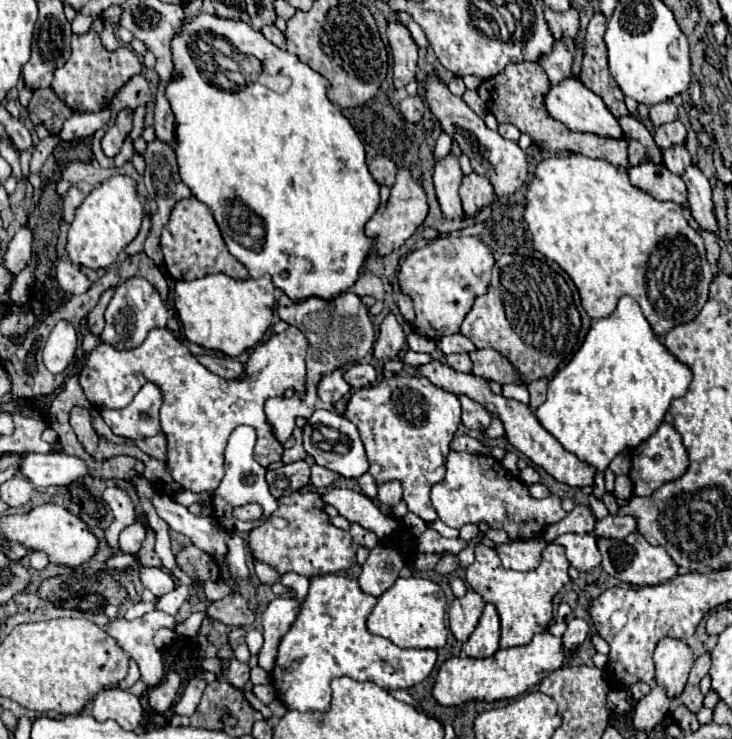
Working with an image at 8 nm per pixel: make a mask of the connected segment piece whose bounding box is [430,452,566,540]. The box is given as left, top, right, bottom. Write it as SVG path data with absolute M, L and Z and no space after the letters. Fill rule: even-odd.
M468 452L448 454L446 478L432 486L430 496L438 518L446 526L462 528L464 524L480 524L484 520L490 528L504 530L510 540L542 538L546 526L566 516L558 496L536 500L530 496L528 486L520 478L510 476L510 472L506 472L496 458L474 456Z

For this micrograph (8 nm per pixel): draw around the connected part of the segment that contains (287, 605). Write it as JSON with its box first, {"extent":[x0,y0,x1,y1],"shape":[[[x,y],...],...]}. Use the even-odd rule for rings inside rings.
{"extent":[258,596,298,672],"shape":[[[278,596],[268,602],[262,612],[262,626],[264,626],[264,646],[258,654],[258,666],[266,672],[274,668],[278,642],[294,624],[294,616],[298,616],[298,602],[294,598]]]}

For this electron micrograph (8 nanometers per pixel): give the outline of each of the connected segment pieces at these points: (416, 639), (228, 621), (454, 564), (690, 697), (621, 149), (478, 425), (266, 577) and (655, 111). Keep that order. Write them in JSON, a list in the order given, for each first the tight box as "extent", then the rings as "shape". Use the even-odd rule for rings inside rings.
[{"extent":[366,578,448,650],"shape":[[[398,578],[392,588],[388,588],[380,598],[376,608],[366,620],[366,626],[372,634],[384,636],[392,640],[400,648],[432,648],[438,650],[446,644],[448,630],[444,626],[444,616],[446,616],[446,596],[442,588],[426,578]]]},{"extent":[206,592,254,626],"shape":[[[236,592],[222,600],[212,602],[206,610],[206,616],[226,626],[246,626],[254,622],[254,614],[248,608],[248,602]]]},{"extent":[436,552,460,574],"shape":[[[444,552],[442,560],[440,560],[438,566],[436,566],[436,570],[442,572],[442,574],[450,574],[450,572],[454,572],[454,570],[458,570],[458,568],[460,568],[460,566],[458,566],[458,560],[456,560],[456,556],[450,554],[450,552]]]},{"extent":[680,686,702,712],"shape":[[[694,686],[694,688],[686,688],[684,692],[682,692],[682,696],[680,696],[680,700],[682,700],[682,704],[690,710],[690,712],[698,712],[700,708],[702,708],[702,694],[700,694],[700,688],[698,686]]]},{"extent":[478,62,628,168],"shape":[[[520,62],[520,64],[508,64],[502,72],[484,80],[478,86],[478,96],[486,104],[488,112],[496,116],[498,122],[514,124],[520,132],[526,132],[532,138],[532,142],[540,148],[546,148],[550,152],[576,152],[588,158],[602,158],[618,168],[628,166],[628,154],[626,154],[628,140],[624,138],[618,140],[618,138],[608,138],[608,136],[598,136],[598,134],[570,132],[562,122],[556,122],[554,118],[550,118],[542,104],[542,96],[546,88],[550,88],[550,80],[540,64]]]},{"extent":[460,396,492,430],"shape":[[[460,396],[462,402],[462,424],[470,430],[482,430],[488,428],[492,422],[492,416],[482,408],[478,402],[470,400],[468,396]]]},{"extent":[254,562,280,586],"shape":[[[254,562],[254,572],[256,572],[258,580],[262,584],[266,584],[266,586],[272,586],[272,584],[276,584],[280,580],[280,574],[274,568],[270,568],[268,564],[264,564],[264,562]]]},{"extent":[650,100,678,128],"shape":[[[670,100],[650,108],[650,120],[652,120],[654,128],[660,128],[660,126],[664,126],[668,122],[674,122],[676,118],[678,118],[678,108]]]}]

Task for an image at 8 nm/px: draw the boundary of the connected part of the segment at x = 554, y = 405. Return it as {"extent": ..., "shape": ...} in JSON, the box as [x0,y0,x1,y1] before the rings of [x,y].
{"extent":[536,296,690,498],"shape":[[[622,296],[618,308],[608,318],[596,320],[576,356],[560,372],[554,374],[548,384],[548,398],[536,410],[536,418],[568,452],[576,454],[578,460],[596,468],[594,496],[602,498],[604,470],[608,468],[608,464],[620,452],[640,446],[640,442],[644,442],[658,430],[670,402],[686,394],[690,380],[690,368],[674,360],[670,352],[666,352],[666,346],[656,338],[648,320],[642,316],[638,302],[630,296]]]}

